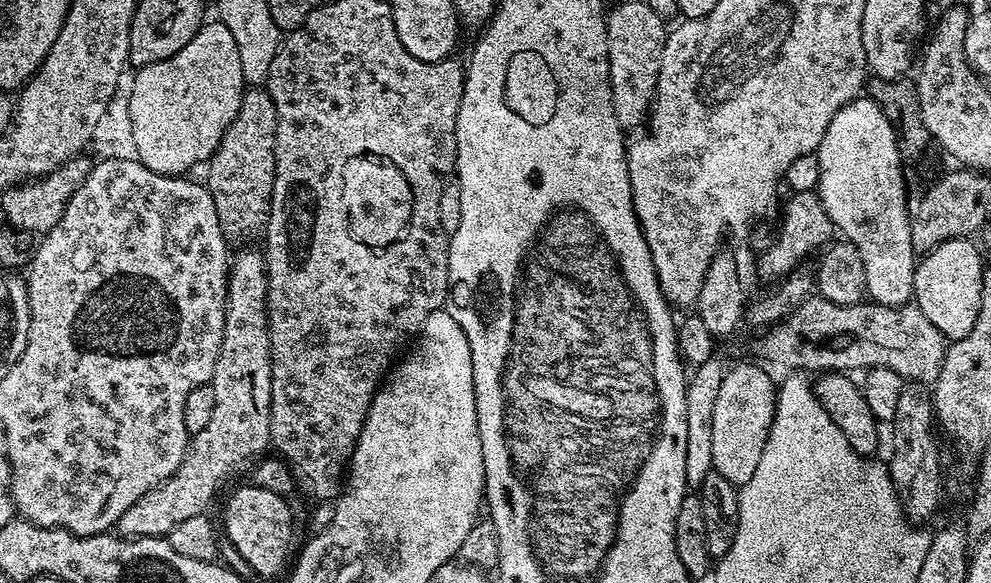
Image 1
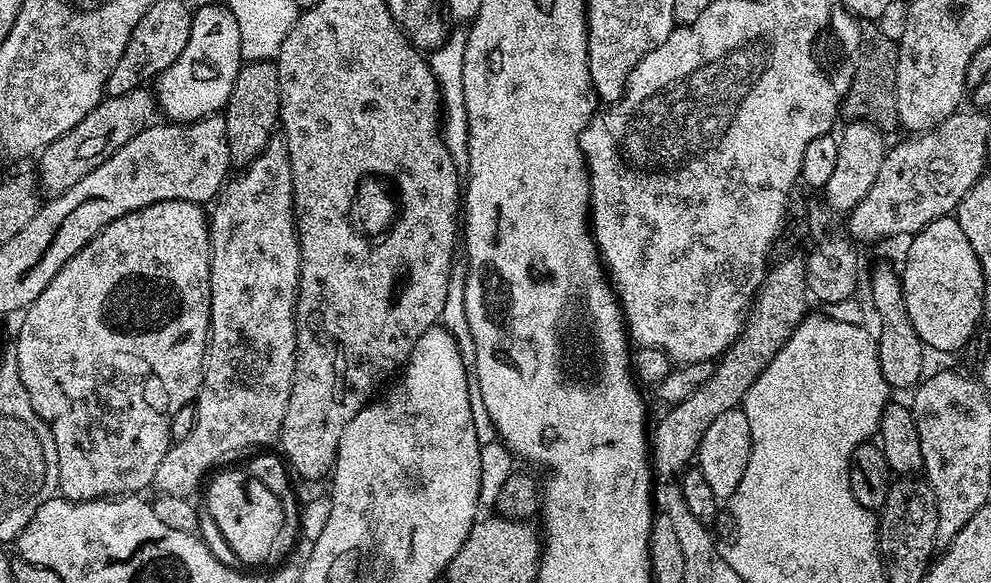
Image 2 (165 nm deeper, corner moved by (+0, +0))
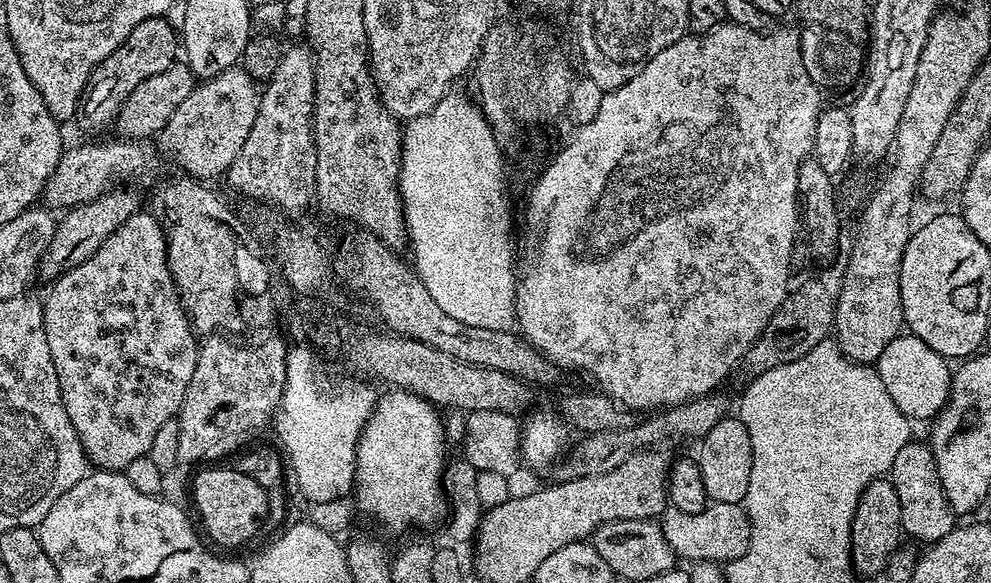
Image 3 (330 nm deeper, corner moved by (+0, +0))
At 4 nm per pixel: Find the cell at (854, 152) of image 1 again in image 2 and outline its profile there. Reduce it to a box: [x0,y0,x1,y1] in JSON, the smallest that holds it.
[868,264,926,389]

